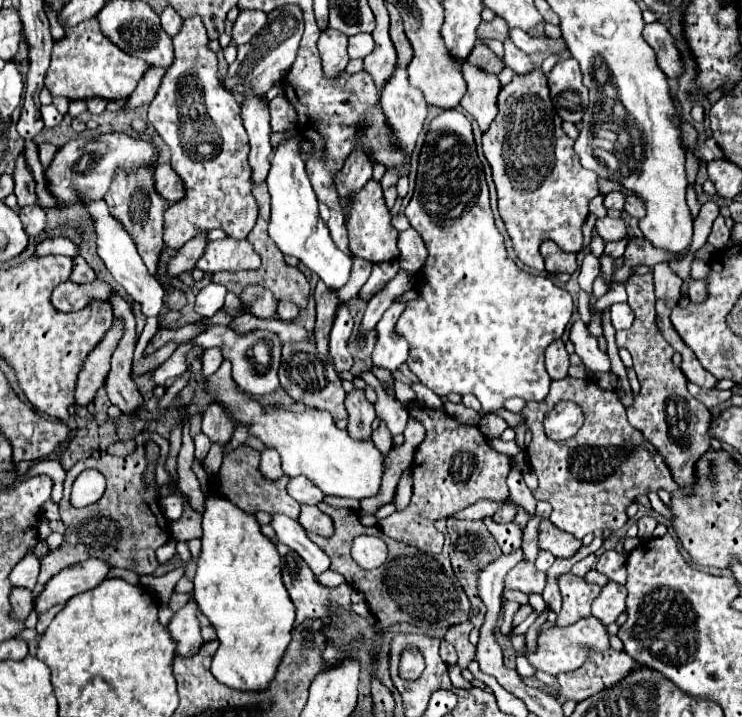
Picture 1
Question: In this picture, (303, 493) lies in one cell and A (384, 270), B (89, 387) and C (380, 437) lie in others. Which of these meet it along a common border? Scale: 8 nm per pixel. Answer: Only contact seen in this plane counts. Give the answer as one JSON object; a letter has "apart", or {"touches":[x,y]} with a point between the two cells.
{"A":"apart","B":"apart","C":"apart"}

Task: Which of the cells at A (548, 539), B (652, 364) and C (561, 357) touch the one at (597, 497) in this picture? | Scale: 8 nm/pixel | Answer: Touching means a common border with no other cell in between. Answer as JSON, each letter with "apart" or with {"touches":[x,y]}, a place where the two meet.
{"A":{"touches":[564,530]},"B":{"touches":[659,453]},"C":{"touches":[559,379]}}

